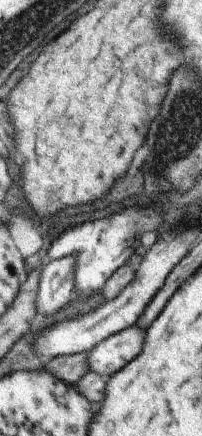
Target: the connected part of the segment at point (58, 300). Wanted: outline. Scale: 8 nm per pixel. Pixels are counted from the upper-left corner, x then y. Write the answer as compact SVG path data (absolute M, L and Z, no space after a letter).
M68 254L66 257L50 260L41 269L35 299L37 313L53 319L53 315L72 299L75 267L75 255Z

